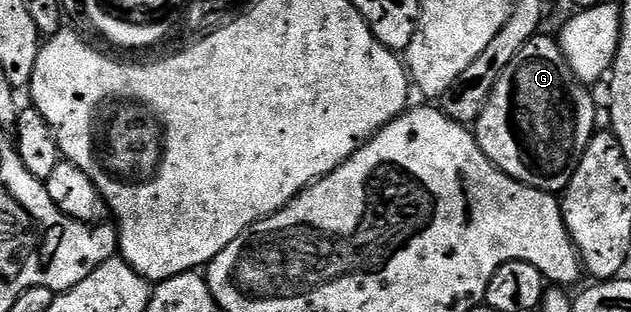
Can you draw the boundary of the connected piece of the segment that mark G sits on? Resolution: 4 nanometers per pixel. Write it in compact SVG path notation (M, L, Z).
M537 34L502 70L482 114L474 125L474 135L482 154L510 178L531 188L553 194L563 193L570 178L597 131L596 100L589 89L570 70L559 43L545 34Z

